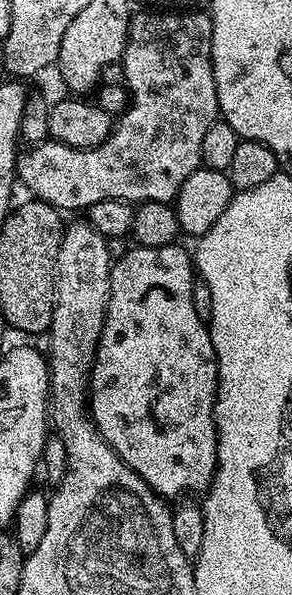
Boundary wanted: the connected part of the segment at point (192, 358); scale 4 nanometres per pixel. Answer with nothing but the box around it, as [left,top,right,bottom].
[89,245,217,501]

